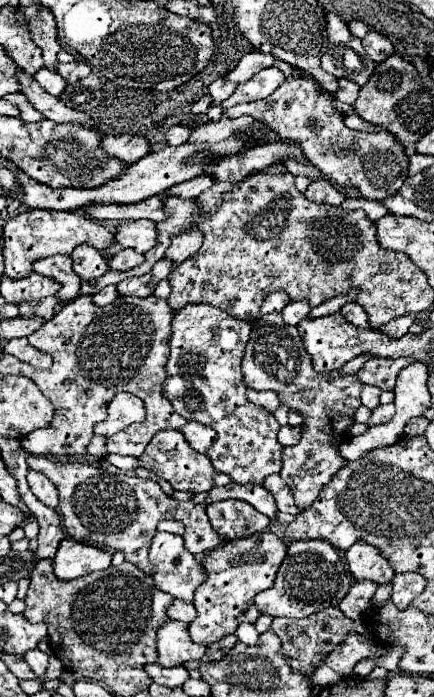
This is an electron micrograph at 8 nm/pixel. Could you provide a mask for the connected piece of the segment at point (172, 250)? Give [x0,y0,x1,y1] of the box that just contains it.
[164,230,202,264]

